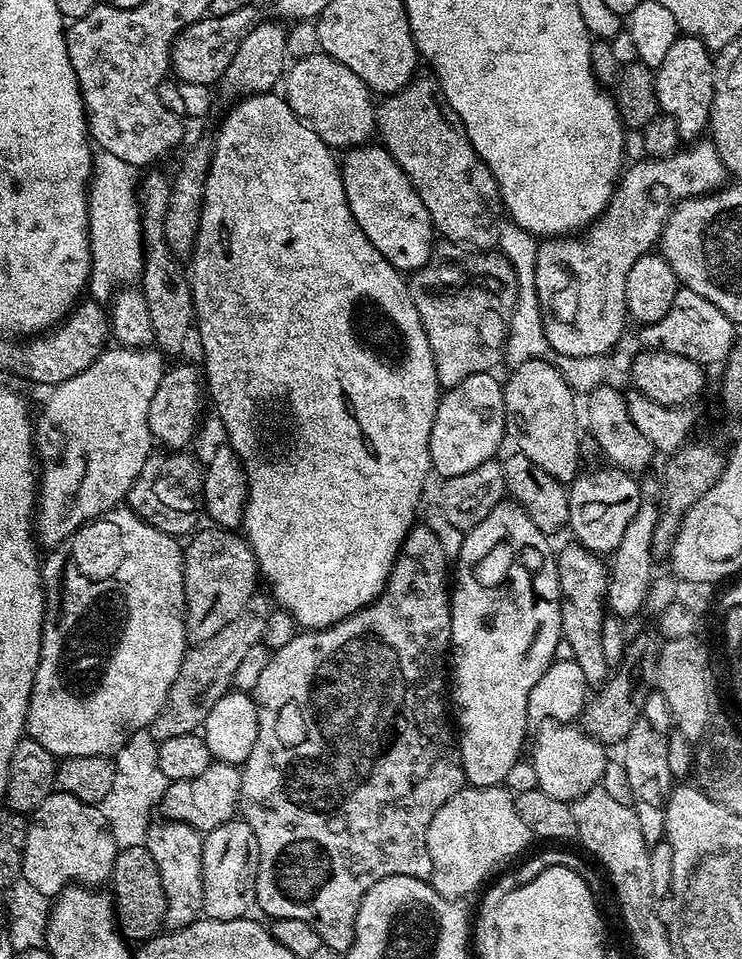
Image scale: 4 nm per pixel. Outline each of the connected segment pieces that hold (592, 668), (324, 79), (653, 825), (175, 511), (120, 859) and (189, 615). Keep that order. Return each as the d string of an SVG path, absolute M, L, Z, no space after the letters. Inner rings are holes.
M569 542L564 549L559 549L556 565L558 566L558 582L560 583L560 630L563 643L568 644L571 659L582 666L582 674L586 674L589 685L600 686L610 675L610 665L606 662L606 650L602 650L602 626L606 619L606 601L608 599L609 565L604 564L599 555L586 550L581 544Z
M314 52L309 57L292 60L287 65L282 77L282 95L298 119L310 130L314 130L314 134L318 134L318 138L322 138L322 142L326 142L333 150L359 148L361 144L369 143L373 139L376 132L377 105L374 100L372 104L372 89L366 86L366 82L362 82L362 78L358 78L358 74L354 74L354 70L350 70L350 66L342 66L342 62L330 58L324 52Z
M659 690L652 691L646 698L646 706L642 706L640 716L634 722L630 734L622 741L624 756L622 762L626 766L626 774L630 777L630 794L632 804L638 814L638 826L642 826L642 838L650 846L665 839L664 805L674 787L674 778L670 774L670 765L666 762L666 746L674 725L670 706L666 706L666 698Z
M164 450L161 453L161 456L149 456L144 463L134 486L130 486L126 504L138 518L154 526L154 530L184 538L195 533L202 520L202 464L188 450Z
M130 846L117 851L112 863L110 895L114 901L120 935L125 941L143 942L164 928L166 890L162 890L162 874L158 874L158 862L154 862L147 846Z
M201 527L184 548L184 625L192 642L218 634L255 595L260 578L253 550L241 533L207 527Z

